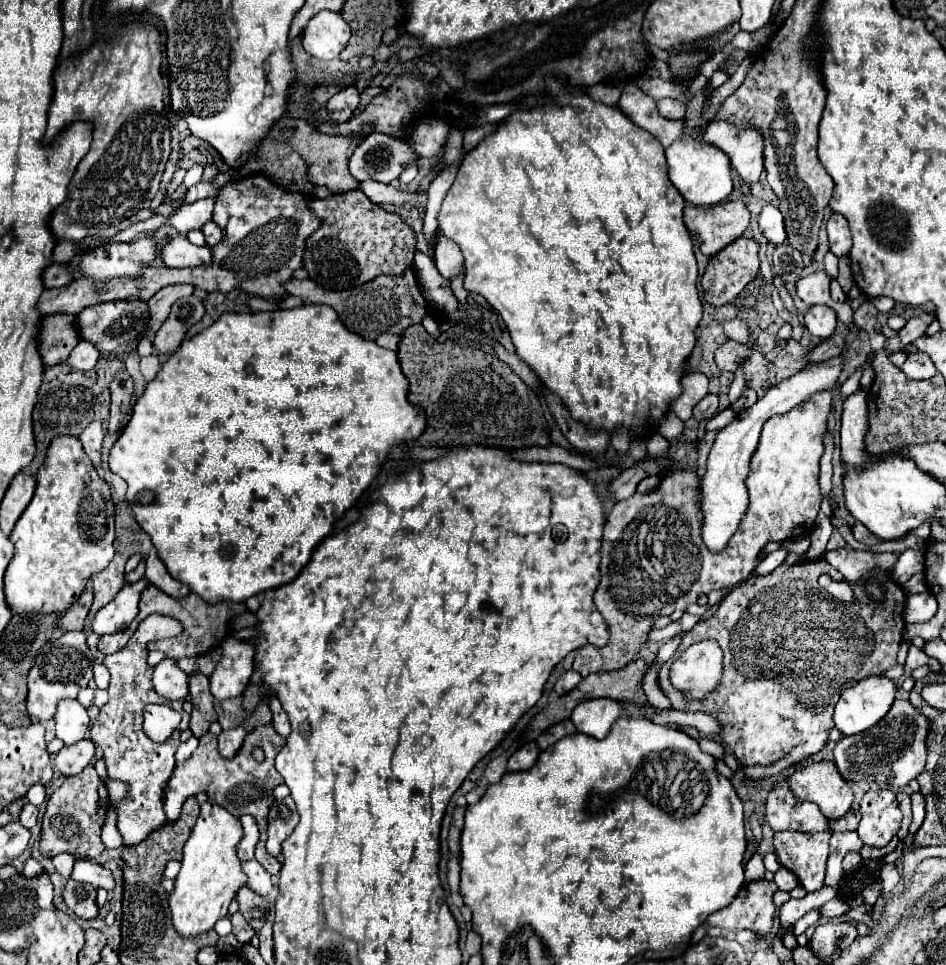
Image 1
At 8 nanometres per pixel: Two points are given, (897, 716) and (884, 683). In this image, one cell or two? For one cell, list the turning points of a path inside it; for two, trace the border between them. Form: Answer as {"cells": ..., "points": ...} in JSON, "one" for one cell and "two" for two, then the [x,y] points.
{"cells":"two","points":[[844,736],[856,736],[858,733],[871,729],[882,720],[882,717],[886,716],[886,713],[892,708],[894,701],[899,696]]}

